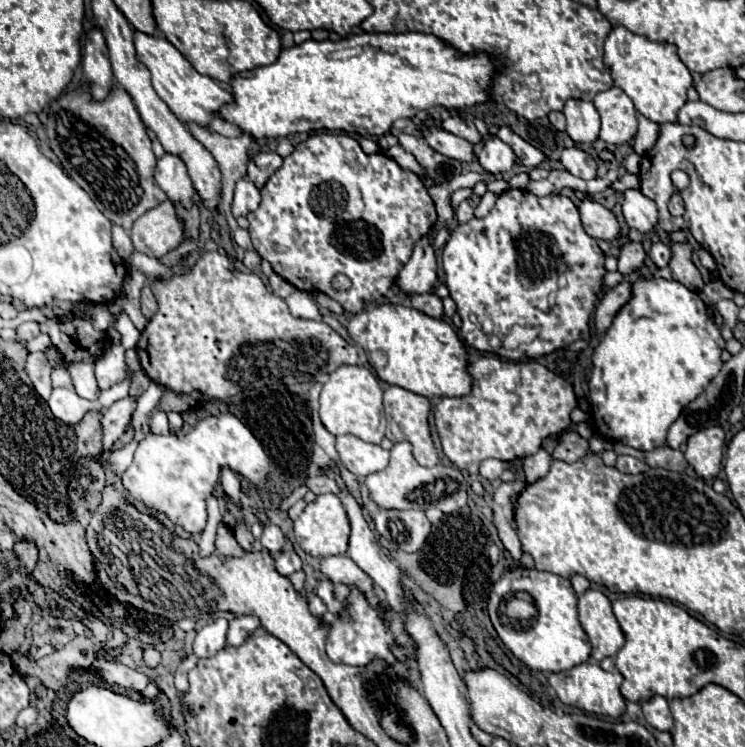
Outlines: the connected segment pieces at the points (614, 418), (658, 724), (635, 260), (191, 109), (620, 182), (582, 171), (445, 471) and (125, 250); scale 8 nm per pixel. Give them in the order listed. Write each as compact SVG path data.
M640 277L634 281L628 303L616 313L610 329L592 355L588 397L602 435L640 451L652 451L664 445L668 427L676 421L682 407L694 401L720 371L724 345L726 341L722 339L720 329L710 319L708 309L696 291L690 291L680 281L662 277Z
M654 695L652 699L648 701L642 701L640 703L642 711L644 711L644 719L654 727L654 729L660 729L660 731L670 731L674 727L674 719L672 719L672 713L668 709L668 701L660 695Z
M622 237L620 255L618 255L618 273L622 273L622 275L632 273L636 267L642 265L644 257L646 257L646 253L642 249L642 243L630 241L628 237Z
M132 31L134 33L134 47L136 47L136 59L144 65L148 65L148 71L152 73L152 85L154 91L160 95L160 99L172 109L172 113L188 123L188 121L196 121L198 125L208 127L210 119L216 115L216 111L232 101L232 95L228 93L228 89L222 89L212 77L200 75L190 61L162 35L146 35L140 31Z
M630 174L624 175L614 183L610 185L611 189L616 191L626 191L627 189L639 189L640 188L640 178L639 175Z
M570 147L562 151L560 157L564 169L568 169L572 175L582 179L596 179L596 161L582 149Z
M408 441L394 443L390 449L390 463L386 469L370 473L364 479L364 485L372 497L372 501L380 509L420 509L426 511L428 507L436 507L444 513L456 513L468 501L468 481L456 467L422 467L412 457L412 445Z
M112 225L112 243L114 243L114 249L120 253L122 259L128 259L134 251L128 233L120 225Z

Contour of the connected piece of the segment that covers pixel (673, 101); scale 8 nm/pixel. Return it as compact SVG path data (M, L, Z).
M614 27L604 41L604 65L610 67L614 85L626 91L644 117L654 123L676 121L678 109L686 103L686 91L692 87L692 75L672 43L656 43L624 27Z

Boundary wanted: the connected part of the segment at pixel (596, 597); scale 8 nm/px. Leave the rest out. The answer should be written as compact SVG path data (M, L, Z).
M588 589L578 597L578 615L582 629L592 645L592 659L614 657L624 645L624 633L612 613L612 605L602 591Z

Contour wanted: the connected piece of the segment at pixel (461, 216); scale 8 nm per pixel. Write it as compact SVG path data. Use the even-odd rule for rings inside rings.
M472 195L468 201L462 201L460 207L456 209L456 221L458 221L458 223L470 221L470 219L474 217L474 209L476 209L478 203L480 203L480 197L478 197L478 195Z

